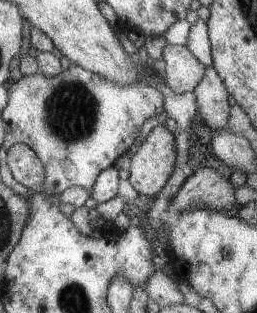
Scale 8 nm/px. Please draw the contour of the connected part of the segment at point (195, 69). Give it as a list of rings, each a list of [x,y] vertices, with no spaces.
[[[167,44],[162,59],[166,63],[164,81],[179,95],[194,91],[207,69],[187,46]]]

